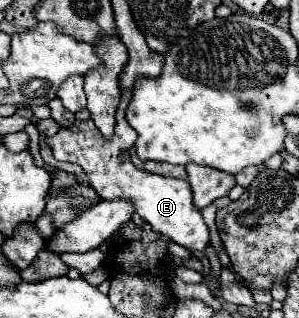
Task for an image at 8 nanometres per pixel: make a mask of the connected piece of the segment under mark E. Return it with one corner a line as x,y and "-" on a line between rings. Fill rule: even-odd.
132,90
122,92
122,100
116,112
116,130
112,138
104,138
92,120
76,122
72,128
60,128
58,134
48,138
54,158
60,162
74,162
82,166
90,184
94,186
94,190
100,194
102,200
116,200
116,198
132,200
138,216
142,216
142,220
148,222
154,228
154,232
168,236
170,240
178,242
190,252
204,252
210,240
210,232
208,226
204,224
200,210
194,208
188,182
138,170
134,164
130,164
130,158
120,158
120,152
132,148
132,144
136,142
136,132
126,122
126,108
130,100
132,100

